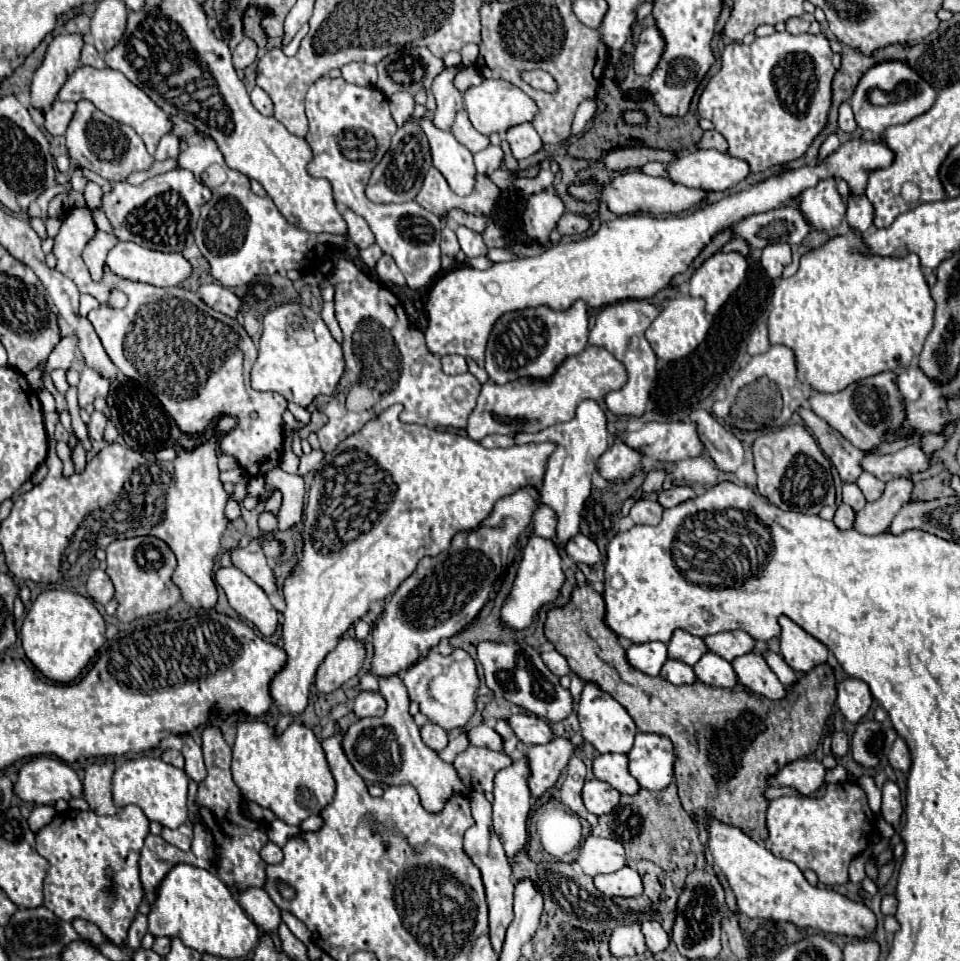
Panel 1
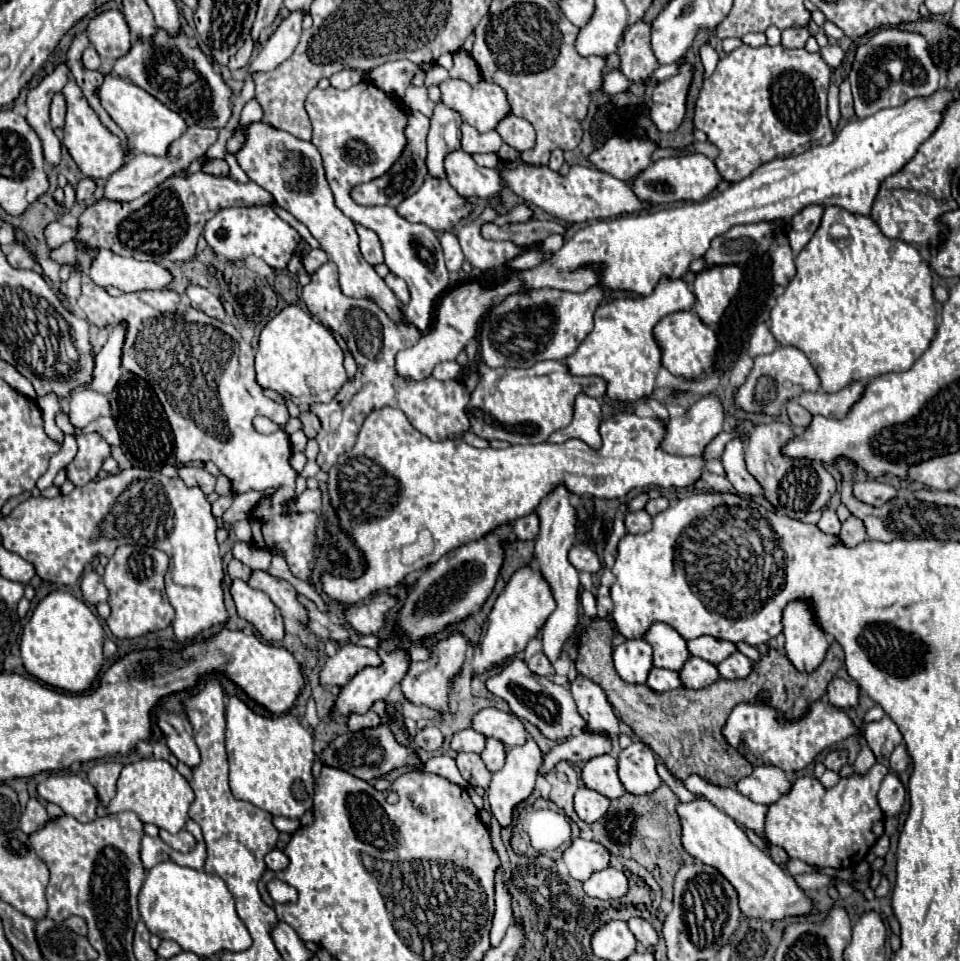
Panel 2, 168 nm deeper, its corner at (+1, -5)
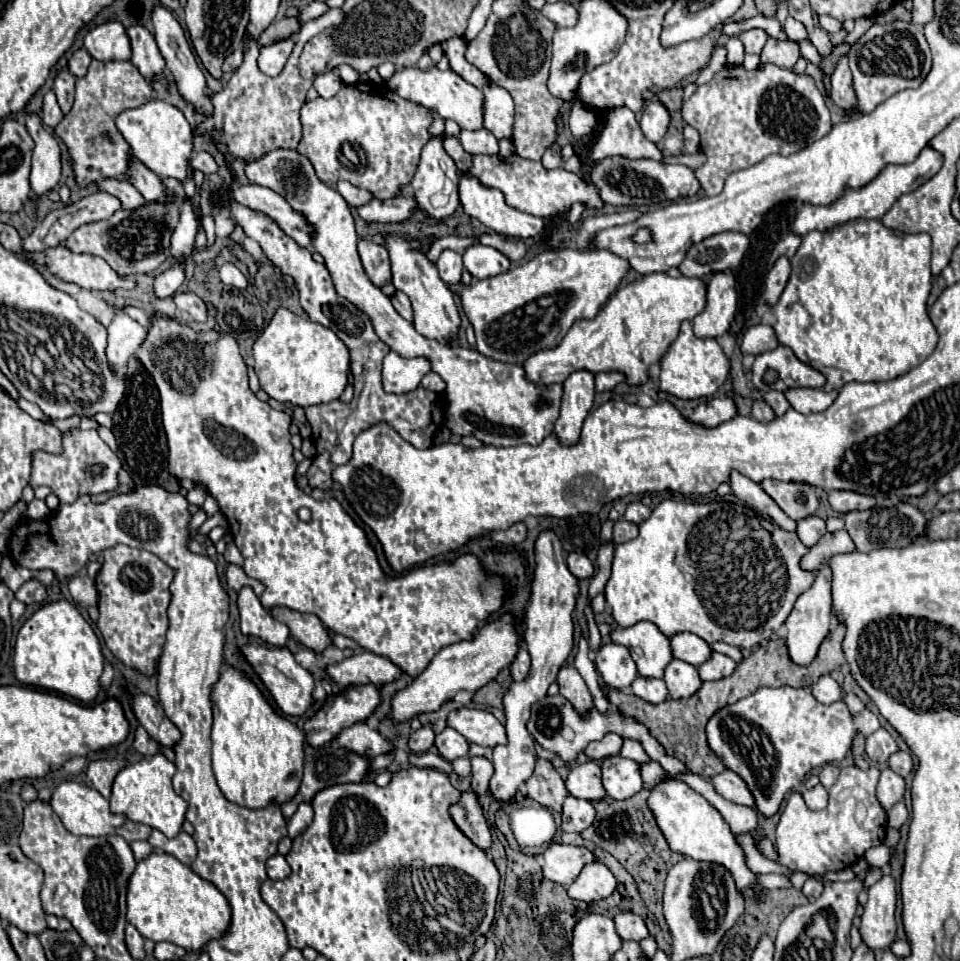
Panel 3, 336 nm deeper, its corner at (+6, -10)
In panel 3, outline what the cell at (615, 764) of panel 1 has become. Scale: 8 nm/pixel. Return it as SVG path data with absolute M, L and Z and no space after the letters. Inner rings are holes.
M587 761L587 763L573 767L565 779L565 787L577 799L595 801L595 799L605 797L603 783L601 783L601 771L595 761Z

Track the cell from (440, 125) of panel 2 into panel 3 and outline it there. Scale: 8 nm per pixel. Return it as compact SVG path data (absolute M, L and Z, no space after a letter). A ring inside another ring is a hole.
M435 137L431 139L421 153L421 161L419 161L419 169L411 181L411 189L413 189L413 197L417 201L417 209L423 211L427 217L443 221L447 217L451 217L455 213L455 209L459 207L459 175L457 175L457 167L453 163L453 159L445 153L441 139Z

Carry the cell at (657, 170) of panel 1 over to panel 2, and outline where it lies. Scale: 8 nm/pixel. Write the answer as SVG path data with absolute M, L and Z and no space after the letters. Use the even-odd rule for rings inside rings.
M614 136L600 150L590 154L590 162L594 162L602 172L630 182L650 166L650 156L654 150L656 144L646 138L626 140Z

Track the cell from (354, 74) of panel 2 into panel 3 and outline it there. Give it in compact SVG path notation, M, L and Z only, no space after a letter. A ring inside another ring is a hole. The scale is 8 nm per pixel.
M335 71L317 75L315 81L313 81L313 87L317 89L317 93L319 93L323 99L329 99L329 97L333 97L333 95L341 89L341 77L339 77Z

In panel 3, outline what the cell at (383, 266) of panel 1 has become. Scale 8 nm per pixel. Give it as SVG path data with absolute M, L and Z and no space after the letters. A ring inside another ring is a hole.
M397 291L393 297L391 297L391 303L393 303L393 307L397 309L397 313L403 317L403 319L407 319L407 321L413 321L413 309L411 309L411 301L409 301L409 297L401 291Z

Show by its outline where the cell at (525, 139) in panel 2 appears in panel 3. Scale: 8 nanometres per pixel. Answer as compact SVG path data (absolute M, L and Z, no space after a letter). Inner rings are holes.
M487 81L483 85L483 117L485 129L489 129L497 139L511 139L513 135L513 97L507 89Z

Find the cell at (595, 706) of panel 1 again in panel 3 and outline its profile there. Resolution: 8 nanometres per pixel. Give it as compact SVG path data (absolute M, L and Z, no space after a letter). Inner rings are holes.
M561 667L557 673L557 685L559 685L559 693L567 701L571 701L577 711L583 713L593 707L591 693L575 667Z

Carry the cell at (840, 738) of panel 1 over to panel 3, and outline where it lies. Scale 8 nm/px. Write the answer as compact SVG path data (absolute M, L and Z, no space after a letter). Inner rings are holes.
M831 763L821 767L819 779L821 779L821 785L823 785L825 789L833 787L833 785L835 785L835 781L837 781L837 777L839 777L839 767L835 767L835 765L831 765Z

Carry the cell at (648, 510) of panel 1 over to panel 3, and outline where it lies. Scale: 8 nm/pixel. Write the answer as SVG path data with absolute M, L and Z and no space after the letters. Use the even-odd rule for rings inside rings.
M619 519L613 527L613 543L619 545L619 543L627 543L631 539L635 539L637 535L637 525L635 523L627 523L625 519Z

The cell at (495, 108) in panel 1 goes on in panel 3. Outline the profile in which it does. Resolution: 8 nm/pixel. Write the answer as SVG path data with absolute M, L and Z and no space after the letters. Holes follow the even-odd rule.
M431 65L429 69L419 67L405 67L395 71L395 75L387 81L387 87L393 89L399 97L419 103L435 113L439 113L443 119L455 121L461 129L477 131L483 127L483 93L481 89L467 83L463 77L459 77L453 71L439 71L437 65Z

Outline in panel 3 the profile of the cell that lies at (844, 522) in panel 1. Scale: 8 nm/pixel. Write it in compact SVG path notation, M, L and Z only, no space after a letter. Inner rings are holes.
M815 515L805 517L805 519L797 521L795 533L805 547L813 547L825 535L825 521L821 517L815 517Z

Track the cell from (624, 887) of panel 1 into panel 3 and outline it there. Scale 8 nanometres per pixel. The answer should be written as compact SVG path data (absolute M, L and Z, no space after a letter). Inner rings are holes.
M589 863L583 867L579 877L569 885L567 893L571 899L595 903L599 899L609 897L617 887L613 873L603 863Z

